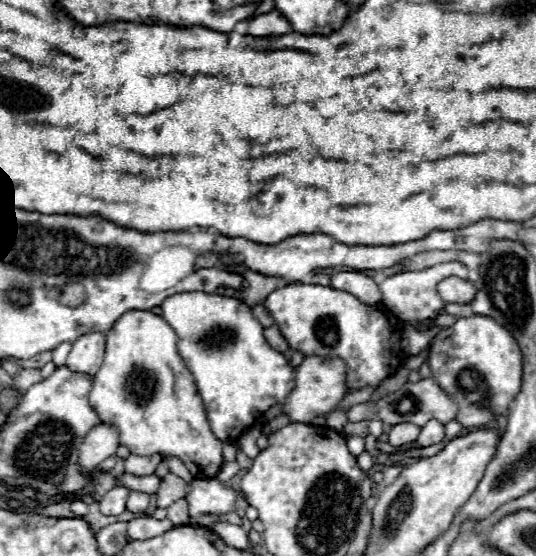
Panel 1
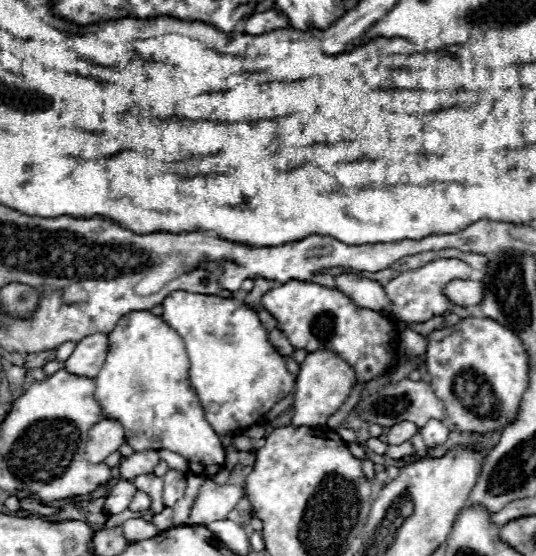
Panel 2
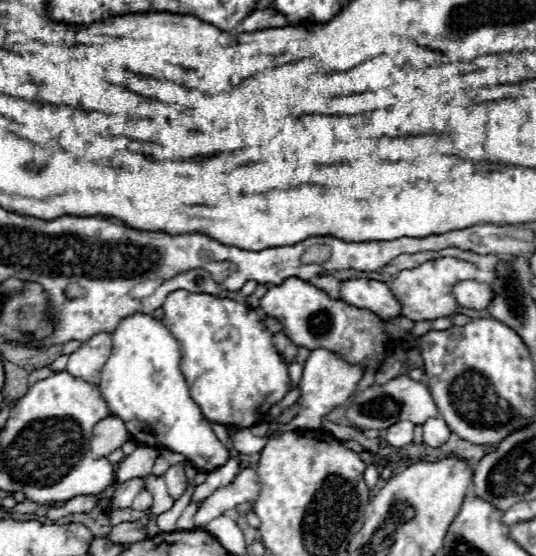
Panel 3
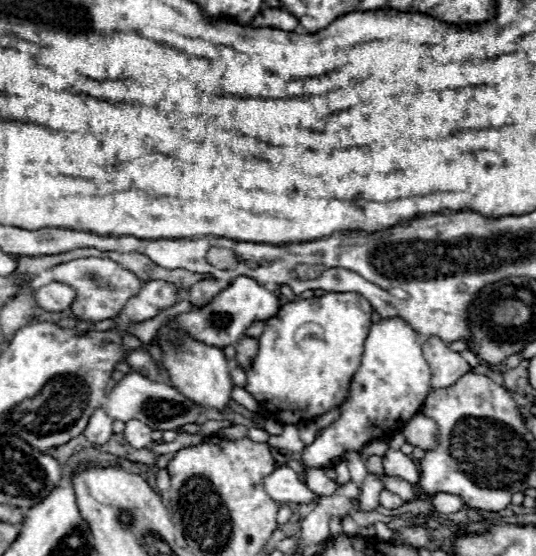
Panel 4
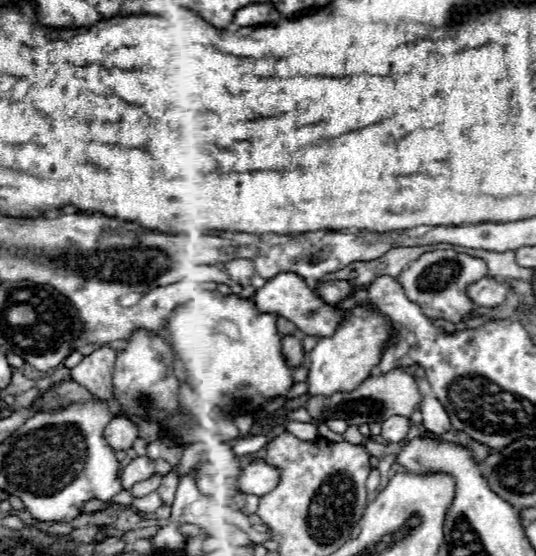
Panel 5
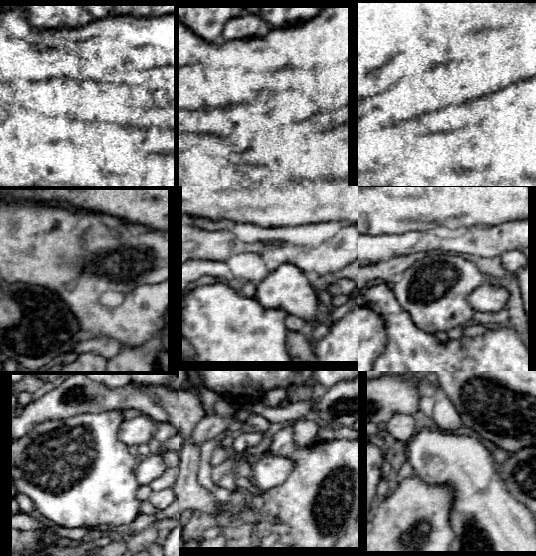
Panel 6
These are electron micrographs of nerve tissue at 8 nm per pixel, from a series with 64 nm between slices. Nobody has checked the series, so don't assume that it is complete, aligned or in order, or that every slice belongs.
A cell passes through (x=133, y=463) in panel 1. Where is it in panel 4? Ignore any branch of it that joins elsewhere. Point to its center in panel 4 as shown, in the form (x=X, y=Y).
(x=394, y=464)

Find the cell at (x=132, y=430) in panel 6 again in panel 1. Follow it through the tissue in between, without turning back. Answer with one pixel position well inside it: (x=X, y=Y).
(x=103, y=442)

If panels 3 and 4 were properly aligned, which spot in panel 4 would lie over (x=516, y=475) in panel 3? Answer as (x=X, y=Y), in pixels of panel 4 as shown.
(x=19, y=475)

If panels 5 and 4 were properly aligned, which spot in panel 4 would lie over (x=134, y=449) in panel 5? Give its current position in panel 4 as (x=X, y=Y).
(x=401, y=444)

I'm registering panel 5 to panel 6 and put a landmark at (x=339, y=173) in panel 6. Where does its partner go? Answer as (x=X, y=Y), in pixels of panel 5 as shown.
(x=349, y=160)

